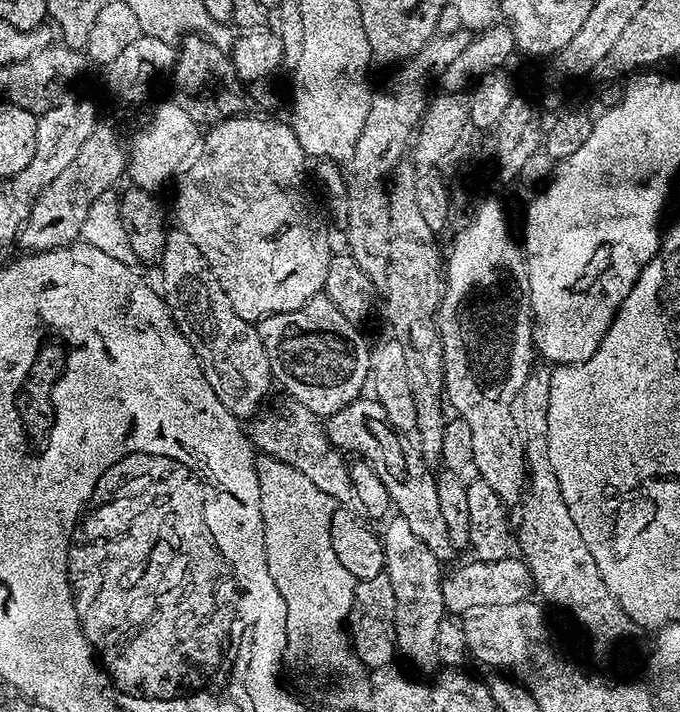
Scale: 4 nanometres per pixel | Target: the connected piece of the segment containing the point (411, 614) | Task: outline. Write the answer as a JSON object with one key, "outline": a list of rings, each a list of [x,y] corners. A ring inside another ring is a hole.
{"outline":[[[399,518],[392,519],[387,521],[389,524],[385,526],[384,532],[382,528],[382,539],[384,575],[390,578],[396,599],[396,647],[401,657],[409,656],[412,659],[414,667],[435,673],[436,663],[440,660],[436,653],[436,646],[441,643],[439,624],[446,616],[440,585],[442,564],[434,558],[434,554],[430,554],[430,550],[426,550],[407,522]]]}

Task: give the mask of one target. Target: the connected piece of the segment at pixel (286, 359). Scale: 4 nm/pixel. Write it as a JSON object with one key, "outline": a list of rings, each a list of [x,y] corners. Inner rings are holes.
{"outline":[[[325,294],[316,296],[298,312],[279,312],[259,321],[258,331],[262,338],[262,346],[266,346],[266,358],[270,358],[272,375],[275,383],[280,384],[289,392],[291,399],[304,405],[319,418],[332,416],[338,410],[342,410],[350,402],[361,399],[360,392],[370,380],[372,366],[372,352],[364,341],[361,329],[346,320],[342,316],[338,306]],[[310,328],[328,328],[328,336],[320,332],[320,336],[312,336]]]}

